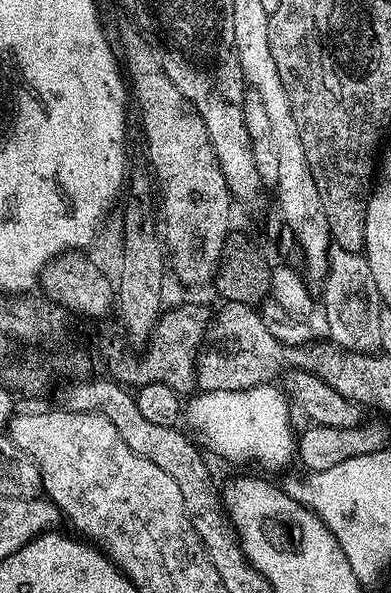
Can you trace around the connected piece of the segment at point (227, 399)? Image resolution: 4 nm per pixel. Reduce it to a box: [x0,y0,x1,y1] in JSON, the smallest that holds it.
[183,383,295,469]

